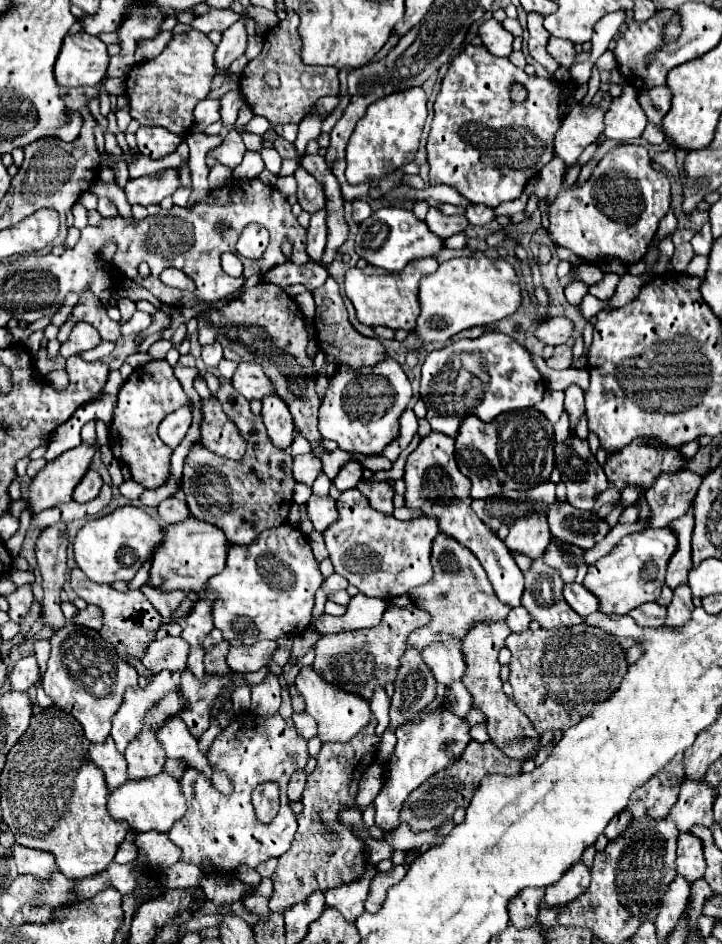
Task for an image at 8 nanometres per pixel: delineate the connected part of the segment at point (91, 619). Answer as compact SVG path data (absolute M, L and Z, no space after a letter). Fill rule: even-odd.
M88 605L86 609L80 609L80 611L72 617L72 623L84 625L84 627L90 627L90 629L96 629L96 631L98 631L98 629L102 627L102 615L100 615L100 609Z

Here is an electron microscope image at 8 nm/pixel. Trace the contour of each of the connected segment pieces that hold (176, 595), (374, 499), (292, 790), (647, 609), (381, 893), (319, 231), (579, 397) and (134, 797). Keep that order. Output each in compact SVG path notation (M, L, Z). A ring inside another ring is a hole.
M146 585L140 591L148 597L148 601L156 607L156 611L164 617L164 623L172 623L172 613L180 607L180 603L186 597L186 593L180 593L180 591L174 591L174 593L164 595L162 591L156 591L156 589L146 587Z
M364 479L358 483L358 489L362 491L362 495L372 503L372 507L380 513L386 513L386 515L392 515L394 511L394 505L392 505L392 497L394 497L394 491L390 489L390 485L386 481L382 483L374 483L374 485L368 485Z
M296 771L290 779L290 785L288 785L288 799L290 801L300 801L304 785L306 785L306 771Z
M644 603L628 613L640 627L660 627L666 621L666 607L658 603Z
M394 867L392 871L388 873L376 873L372 883L370 883L370 893L368 893L368 899L366 899L366 911L368 913L378 913L384 899L386 899L386 893L392 885L400 883L406 875L406 867Z
M324 209L316 211L310 219L308 227L308 241L306 241L306 253L312 261L320 261L324 253L324 243L326 243L326 227L324 227Z
M570 385L564 389L564 409L570 413L572 429L576 427L578 417L584 413L584 391L578 385Z
M160 773L152 779L128 781L112 795L108 795L108 811L114 819L122 819L130 825L130 829L144 833L144 831L158 831L168 833L172 825L186 813L186 797L180 789L180 783L170 777L168 773Z

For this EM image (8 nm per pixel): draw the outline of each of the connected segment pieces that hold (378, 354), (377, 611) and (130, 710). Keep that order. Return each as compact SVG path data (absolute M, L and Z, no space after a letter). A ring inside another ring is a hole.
M326 281L312 295L316 301L316 315L314 315L316 341L318 341L318 347L324 351L324 355L328 357L330 363L348 365L352 371L360 371L362 367L374 367L376 363L386 359L386 349L382 347L382 343L378 339L368 339L368 337L360 335L350 325L348 313L346 313L346 307L344 307L344 301L340 297L336 281Z
M358 593L356 597L350 599L348 611L342 617L332 617L332 615L322 615L314 627L324 633L340 633L340 631L356 631L356 629L366 629L366 627L376 627L382 619L382 613L388 609L386 599L376 599L368 597L364 593Z
M162 671L154 675L154 679L146 685L146 689L134 687L126 691L124 703L120 705L118 713L112 719L112 733L110 733L120 753L124 753L130 741L136 739L136 735L140 733L140 727L144 725L144 715L148 715L148 711L172 689L176 689L172 673Z

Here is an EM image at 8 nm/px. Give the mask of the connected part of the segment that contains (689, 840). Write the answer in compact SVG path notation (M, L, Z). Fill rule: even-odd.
M684 833L678 839L676 871L688 883L694 883L696 879L704 877L706 861L704 861L704 855L702 855L702 843L694 835L690 835L690 833Z

